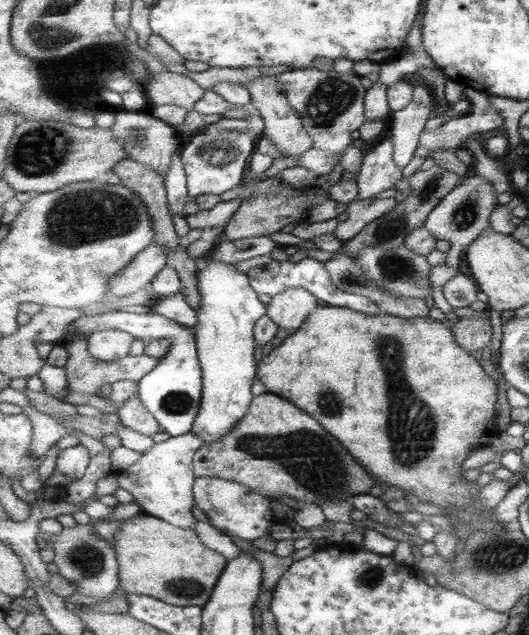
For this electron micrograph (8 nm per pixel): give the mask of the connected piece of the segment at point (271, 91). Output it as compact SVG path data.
M262 75L247 83L247 89L252 95L252 105L256 107L256 113L265 119L265 131L262 137L270 140L276 149L281 152L282 157L290 155L302 155L308 149L315 147L314 138L305 128L305 121L300 113L290 105L284 89L280 89L277 76Z

